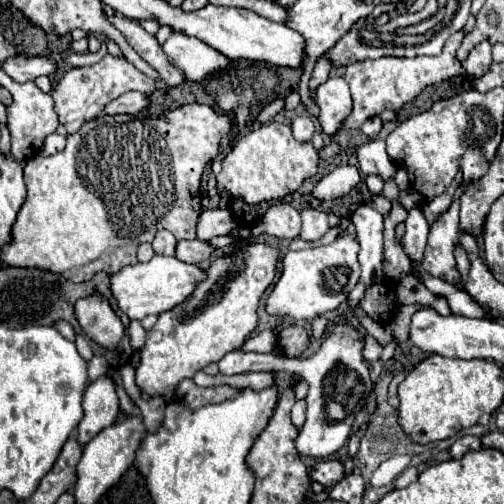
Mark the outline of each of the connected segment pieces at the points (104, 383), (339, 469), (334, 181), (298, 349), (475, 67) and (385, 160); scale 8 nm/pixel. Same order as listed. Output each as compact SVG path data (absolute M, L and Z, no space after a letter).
M99 376L97 380L89 382L83 394L83 410L85 416L77 426L77 440L85 446L89 440L93 440L93 436L97 436L97 432L101 432L101 428L107 428L119 416L119 398L109 376Z
M321 460L315 464L315 468L311 470L311 480L323 484L325 488L331 488L333 484L337 484L341 478L345 476L343 464L337 460Z
M339 166L333 172L329 172L315 188L313 188L313 196L319 200L333 200L339 196L349 194L355 184L361 180L357 166Z
M287 326L279 334L279 346L289 358L301 356L301 352L309 346L309 334L303 326Z
M481 42L477 44L471 54L467 56L467 60L463 62L463 68L469 76L475 76L475 78L481 78L483 74L489 72L491 68L491 44L489 42Z
M379 138L369 140L361 146L357 146L355 154L357 154L357 160L359 160L359 170L363 174L379 174L383 180L395 176L397 164L385 152L383 140L379 140Z

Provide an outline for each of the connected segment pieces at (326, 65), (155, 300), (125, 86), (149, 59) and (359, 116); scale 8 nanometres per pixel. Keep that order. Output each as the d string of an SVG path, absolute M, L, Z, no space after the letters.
M321 54L317 64L315 64L315 70L313 70L313 76L311 76L311 82L309 82L309 88L313 92L313 88L321 82L325 82L329 78L329 72L331 72L331 58L327 54Z
M155 254L149 262L137 262L123 266L119 272L111 274L111 294L117 298L119 310L129 316L129 320L143 320L149 314L161 314L181 304L195 286L205 278L205 272L195 264L185 264L177 258L167 258Z
M107 54L93 66L79 66L79 68L69 68L63 78L53 86L49 92L55 104L55 112L59 116L59 122L67 128L67 134L77 132L85 122L97 118L103 114L103 106L117 96L137 90L141 94L151 96L157 90L157 82L143 72L139 72L133 64L125 60L125 56L113 56Z
M113 14L113 16L107 16L109 22L119 30L123 32L123 36L127 38L129 44L133 44L135 52L149 64L153 66L157 72L161 72L163 80L167 86L179 86L185 76L181 72L173 72L173 64L167 60L167 56L162 50L162 47L156 40L155 36L150 35L145 31L137 20L132 20L121 16L121 14Z
M455 32L445 42L445 48L439 56L415 56L415 58L395 58L383 56L377 60L363 60L345 66L345 80L351 86L353 96L353 110L343 122L341 130L359 128L367 118L379 116L383 108L387 110L401 110L407 102L415 100L415 96L429 84L439 84L451 76L461 74L461 62L455 58L457 44L461 44L463 32Z

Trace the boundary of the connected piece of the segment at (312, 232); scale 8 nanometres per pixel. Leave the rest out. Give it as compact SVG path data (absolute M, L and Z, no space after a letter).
M305 208L301 210L301 240L319 240L327 230L327 214L321 210L313 210L313 208Z

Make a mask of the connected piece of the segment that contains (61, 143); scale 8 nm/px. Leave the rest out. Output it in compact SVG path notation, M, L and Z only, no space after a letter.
M49 134L47 138L45 138L45 144L43 144L43 148L41 148L41 154L57 154L57 152L61 152L63 148L65 148L65 136L61 136L61 134Z

